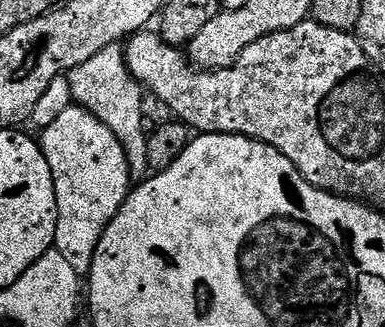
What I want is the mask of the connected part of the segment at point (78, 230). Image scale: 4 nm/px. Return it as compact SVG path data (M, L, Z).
M65 75L56 76L54 81L42 94L36 105L31 123L44 128L44 137L38 143L44 149L46 162L50 162L50 174L54 178L54 194L56 195L56 242L54 250L66 258L81 278L87 277L94 262L94 254L98 250L98 242L106 230L106 226L118 214L118 210L126 202L128 193L133 187L132 172L128 168L128 156L124 153L122 142L94 114L86 109L73 105L72 91Z

